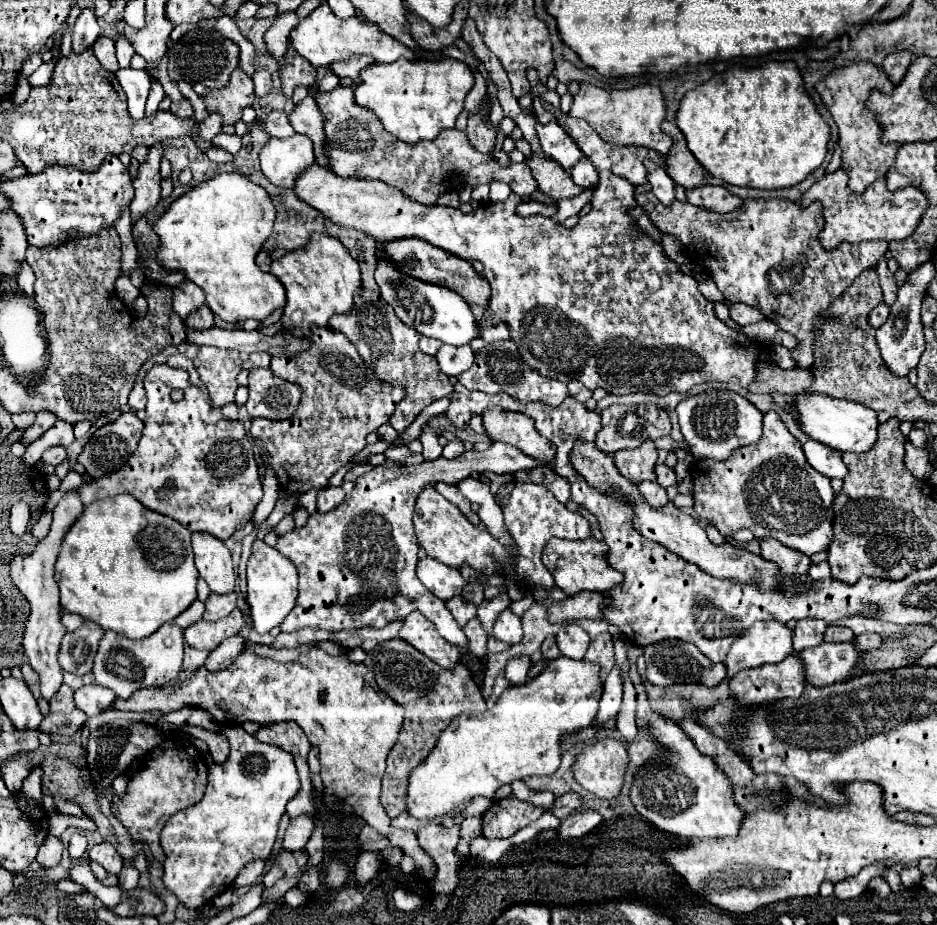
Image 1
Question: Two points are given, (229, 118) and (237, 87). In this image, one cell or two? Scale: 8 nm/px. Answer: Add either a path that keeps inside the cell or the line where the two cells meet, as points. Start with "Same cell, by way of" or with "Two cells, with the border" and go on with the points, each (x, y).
Same cell, by way of (234, 103)

